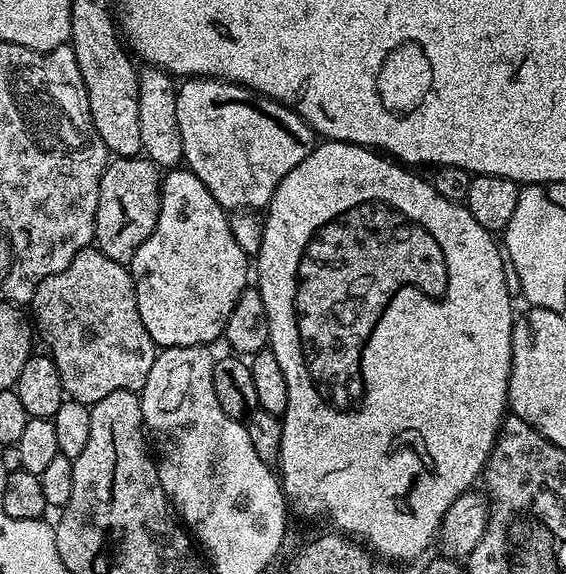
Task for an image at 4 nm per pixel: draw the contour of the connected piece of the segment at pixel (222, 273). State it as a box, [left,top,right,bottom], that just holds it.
[131,169,251,348]

